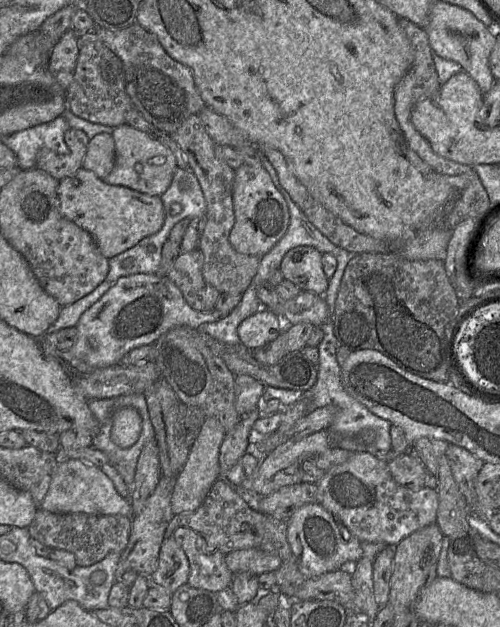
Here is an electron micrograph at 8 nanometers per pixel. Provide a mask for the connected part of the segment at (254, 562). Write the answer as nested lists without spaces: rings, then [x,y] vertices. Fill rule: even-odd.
[[[252,548],[225,554],[225,563],[234,575],[240,572],[260,575],[276,571],[281,565],[281,559],[275,554]]]

